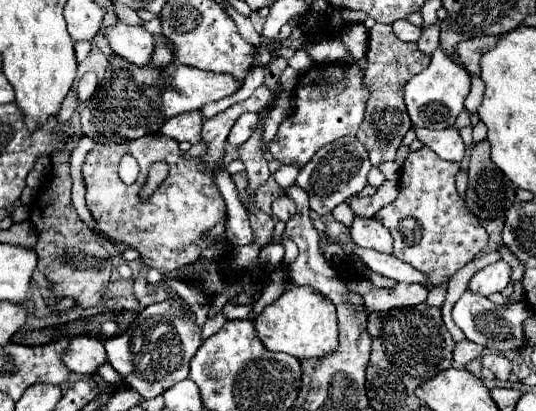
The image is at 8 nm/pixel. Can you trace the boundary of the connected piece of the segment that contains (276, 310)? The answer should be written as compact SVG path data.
M292 286L276 302L268 304L254 320L262 344L272 352L286 352L300 360L324 358L338 350L338 320L334 304L306 286Z

